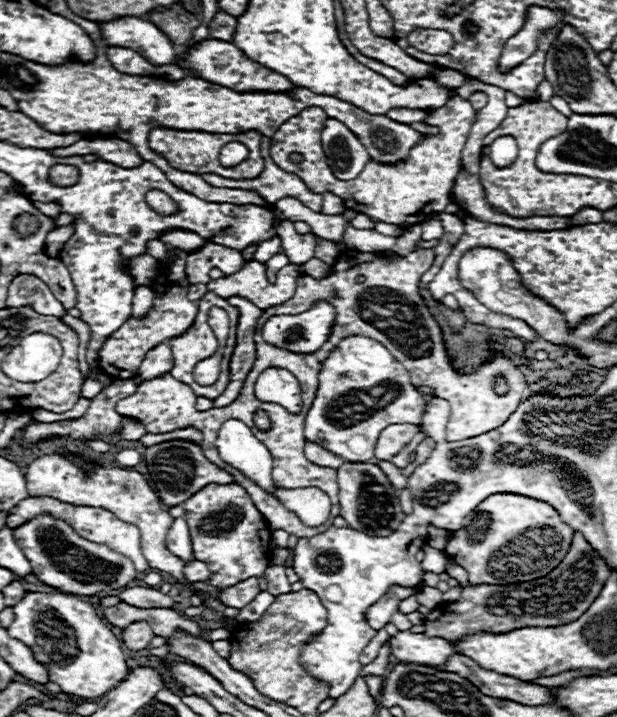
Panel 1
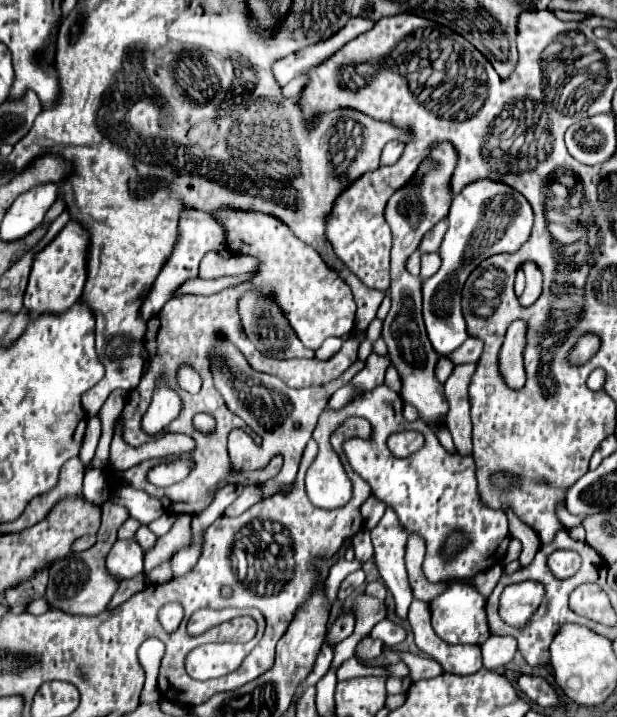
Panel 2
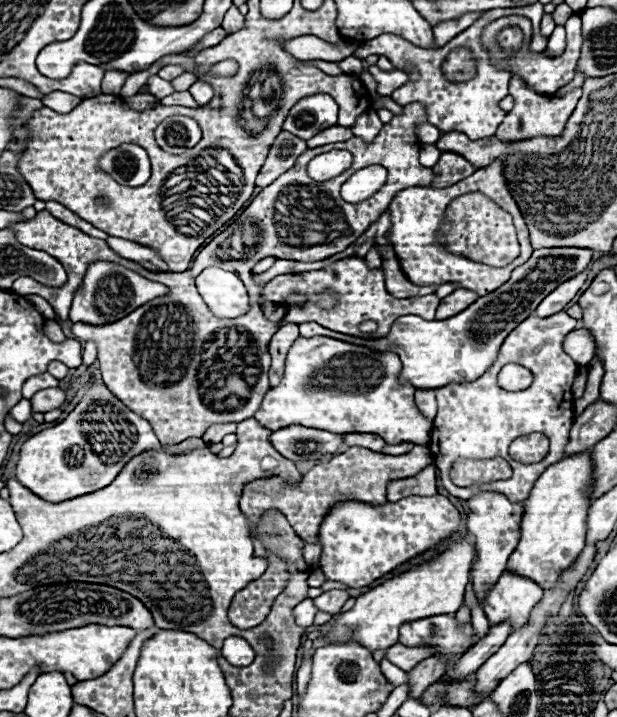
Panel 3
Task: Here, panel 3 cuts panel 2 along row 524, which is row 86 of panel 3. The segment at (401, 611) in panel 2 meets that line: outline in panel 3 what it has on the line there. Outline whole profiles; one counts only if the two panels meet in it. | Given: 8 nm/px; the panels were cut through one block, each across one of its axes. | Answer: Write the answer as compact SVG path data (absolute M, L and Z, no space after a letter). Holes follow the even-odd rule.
M376 66L368 68L376 80L376 90L382 96L390 96L390 92L394 92L396 88L400 88L402 84L408 82L408 76L402 70L394 70L394 72L382 72Z

